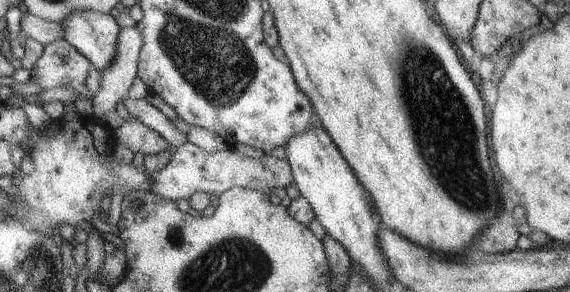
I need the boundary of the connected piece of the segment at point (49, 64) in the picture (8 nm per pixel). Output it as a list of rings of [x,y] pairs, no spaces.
[[[64,39],[52,40],[44,46],[40,58],[30,68],[30,79],[43,90],[71,87],[92,100],[85,80],[91,64]]]

